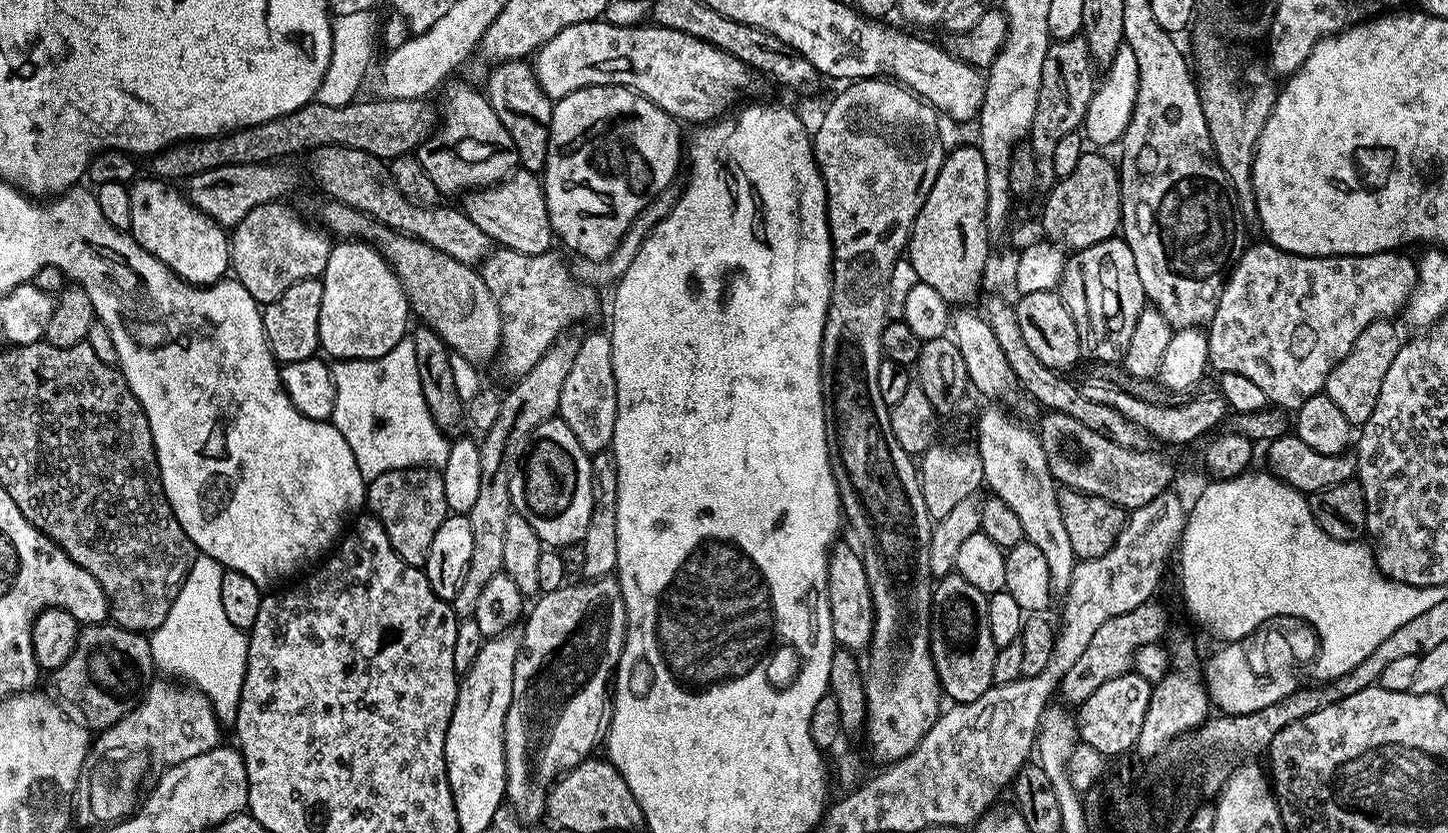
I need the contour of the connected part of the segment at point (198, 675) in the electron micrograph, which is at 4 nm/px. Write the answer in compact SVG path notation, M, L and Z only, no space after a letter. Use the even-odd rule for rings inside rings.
M200 554L193 559L188 567L184 580L180 583L178 594L170 606L170 614L166 614L166 622L158 626L151 633L152 662L161 673L175 678L180 682L187 682L191 687L203 692L212 704L216 717L221 725L228 726L236 719L236 707L242 698L242 682L246 678L248 665L248 636L245 629L231 624L222 611L222 574L226 569L214 558Z

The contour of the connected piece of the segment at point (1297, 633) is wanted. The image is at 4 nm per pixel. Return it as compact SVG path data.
M1274 616L1262 622L1241 640L1233 640L1202 664L1202 687L1209 701L1229 716L1249 716L1251 712L1274 706L1301 687L1300 675L1311 669L1318 651L1316 631L1293 616Z

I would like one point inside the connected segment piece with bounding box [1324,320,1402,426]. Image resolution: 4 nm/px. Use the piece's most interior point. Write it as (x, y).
(1354, 385)

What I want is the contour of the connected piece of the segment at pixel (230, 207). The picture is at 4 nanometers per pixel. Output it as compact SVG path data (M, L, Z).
M267 162L218 166L186 180L188 201L211 220L217 220L226 230L235 228L254 206L283 201L300 184L300 172L292 162Z

